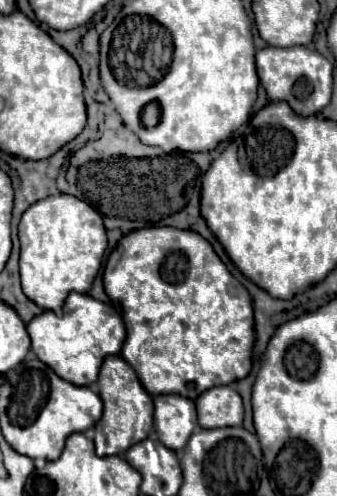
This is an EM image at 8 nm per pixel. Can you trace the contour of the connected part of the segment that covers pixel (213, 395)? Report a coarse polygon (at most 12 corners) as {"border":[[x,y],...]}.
{"border":[[229,385],[197,397],[203,429],[239,427],[241,397]]}

